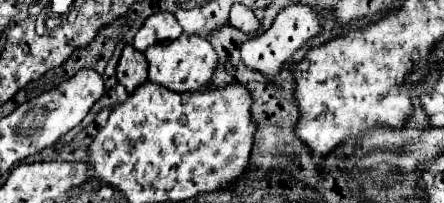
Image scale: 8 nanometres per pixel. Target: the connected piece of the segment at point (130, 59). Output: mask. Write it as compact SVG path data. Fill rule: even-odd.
M124 46L118 68L116 68L118 82L132 94L138 86L142 86L148 78L148 60L142 52L134 50L134 46Z

